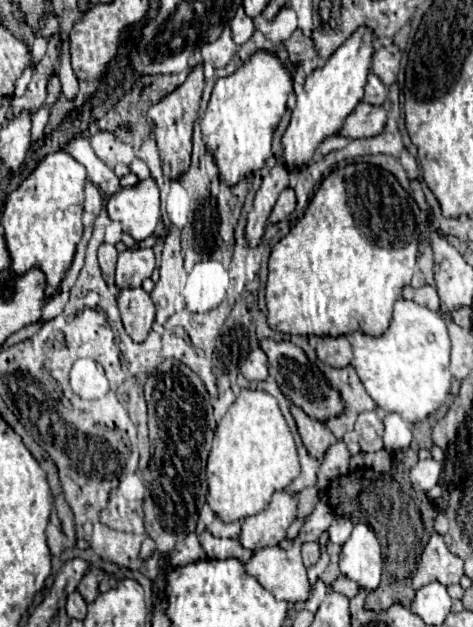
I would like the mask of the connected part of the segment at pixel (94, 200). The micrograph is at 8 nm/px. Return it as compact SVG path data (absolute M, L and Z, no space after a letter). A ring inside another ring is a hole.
M86 180L84 196L86 196L84 210L86 210L86 212L92 212L94 216L98 216L98 214L102 212L102 208L104 208L104 200L102 200L102 194L100 194L100 190L96 188L96 184L92 184L92 180Z

